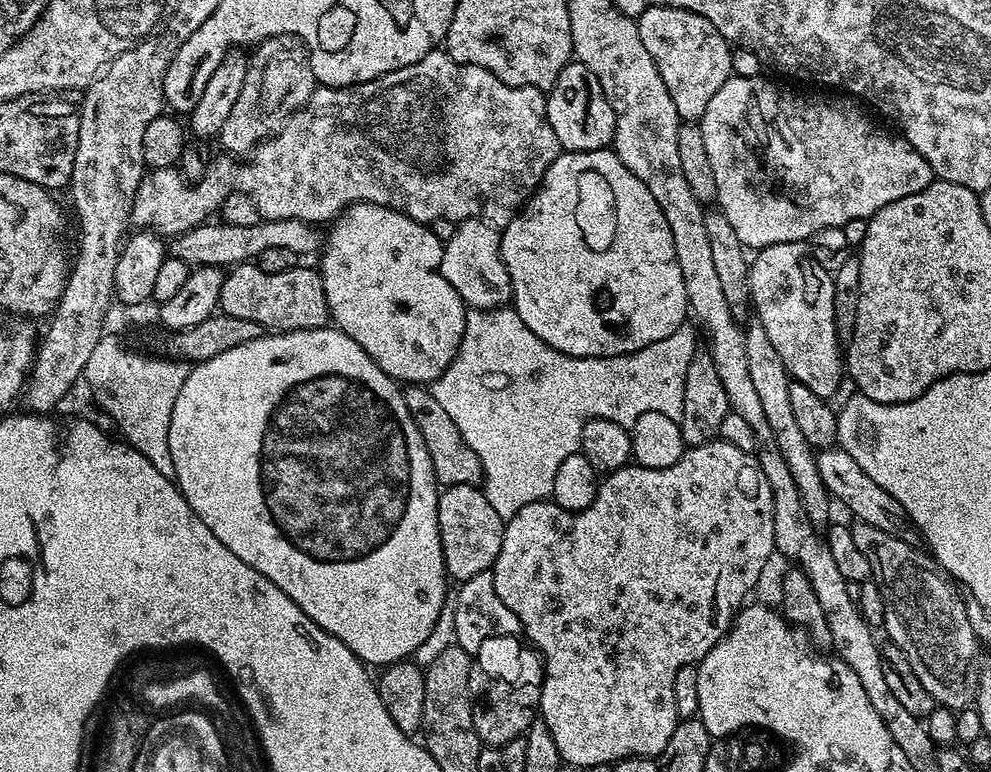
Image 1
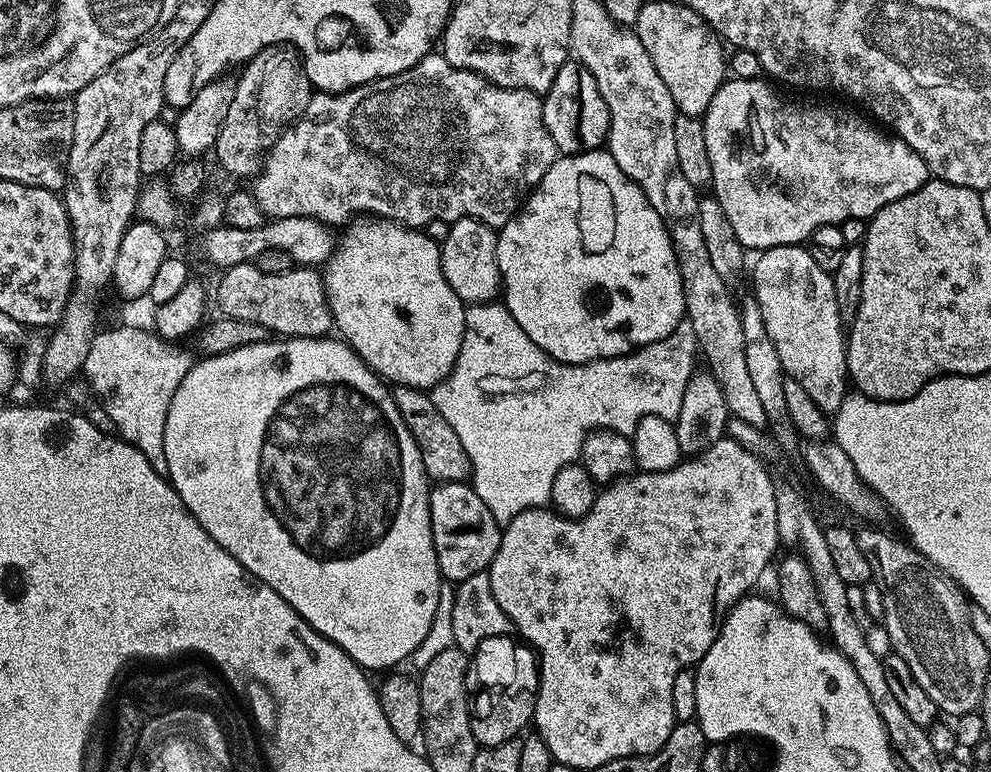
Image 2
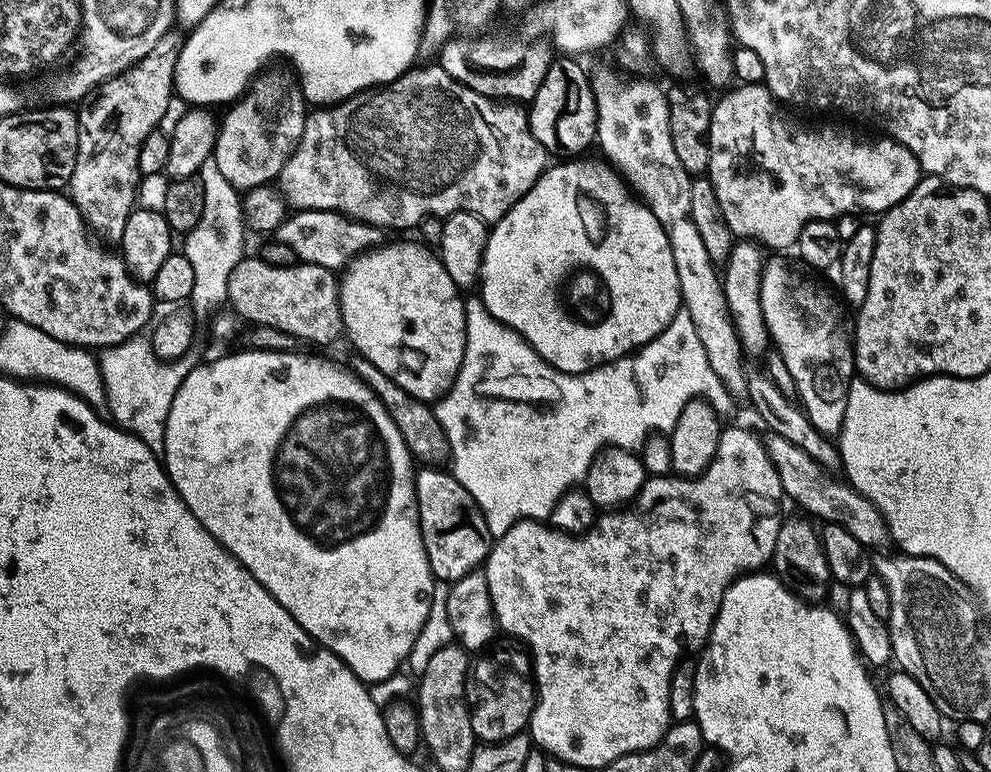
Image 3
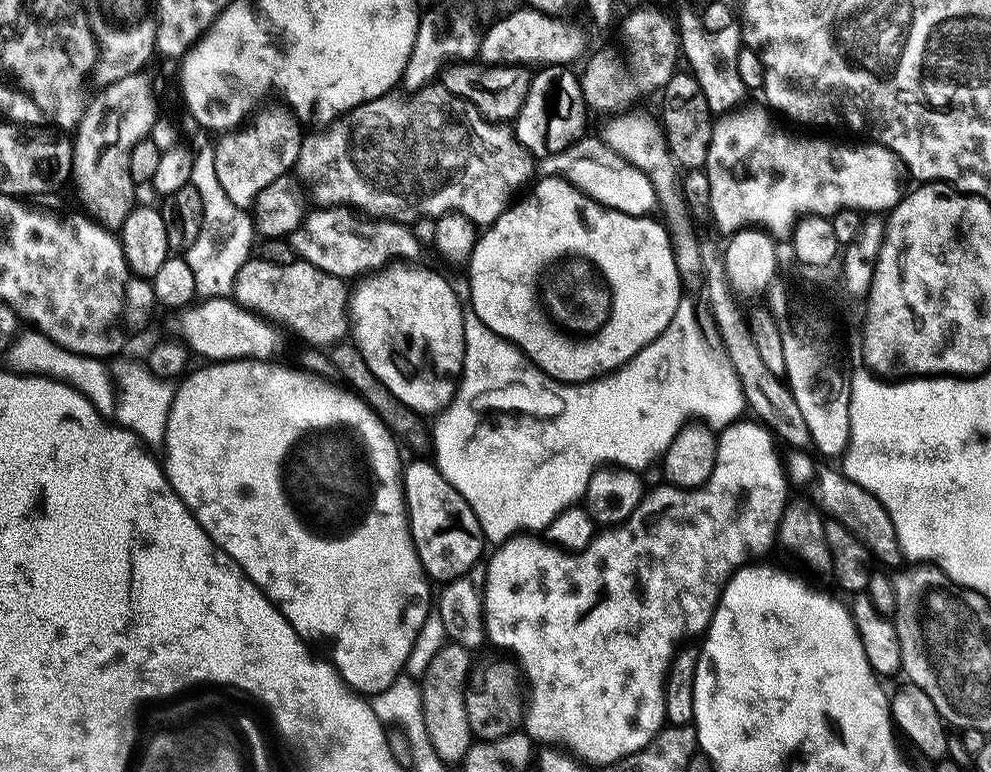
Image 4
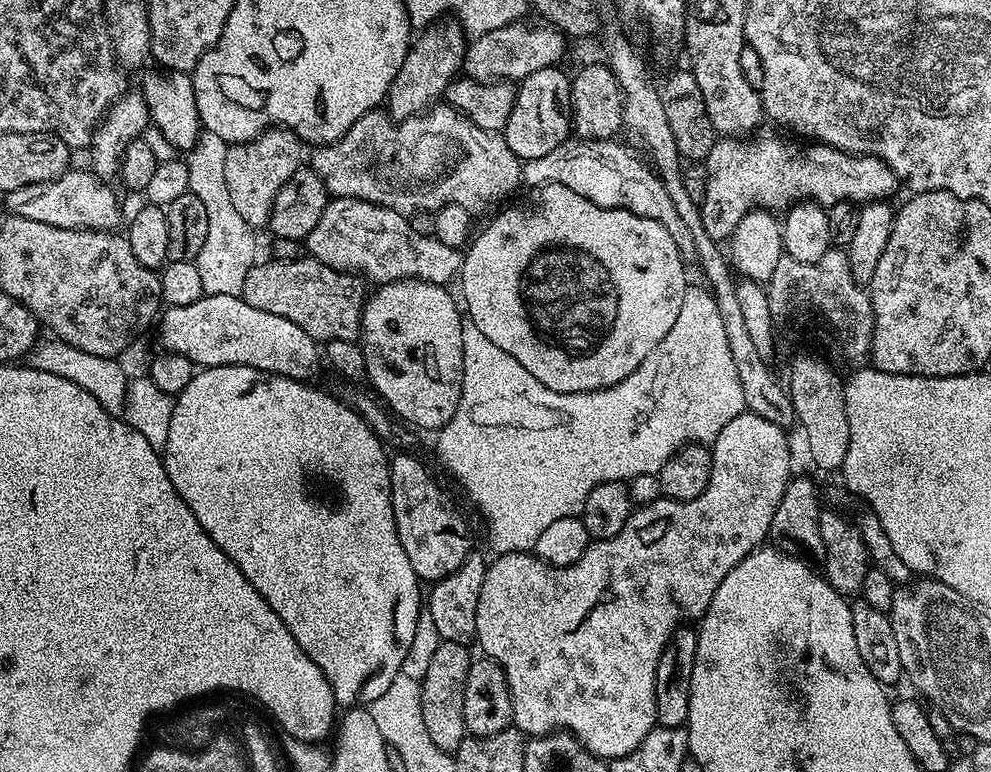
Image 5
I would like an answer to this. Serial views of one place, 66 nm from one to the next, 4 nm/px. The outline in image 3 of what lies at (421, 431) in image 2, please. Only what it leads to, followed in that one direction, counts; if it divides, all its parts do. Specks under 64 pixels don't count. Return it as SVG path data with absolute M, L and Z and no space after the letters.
M343 334L328 345L325 345L324 352L327 359L349 366L367 387L371 389L374 395L379 398L382 406L386 406L386 410L390 414L394 426L398 426L398 434L402 434L408 451L412 453L417 461L424 460L420 462L428 466L440 466L443 465L443 460L445 463L449 459L448 439L438 422L431 403L406 394L406 390L402 390L402 386L398 386L392 379L387 378L382 370L374 366L364 356L357 354L348 337Z

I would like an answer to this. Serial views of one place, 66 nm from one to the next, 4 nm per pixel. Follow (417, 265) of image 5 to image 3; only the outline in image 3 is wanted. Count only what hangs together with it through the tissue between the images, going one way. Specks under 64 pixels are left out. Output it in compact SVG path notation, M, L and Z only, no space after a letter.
M298 210L285 217L276 228L274 238L291 247L301 263L320 265L330 270L343 269L349 260L379 245L384 236L381 229L351 220L338 212Z

